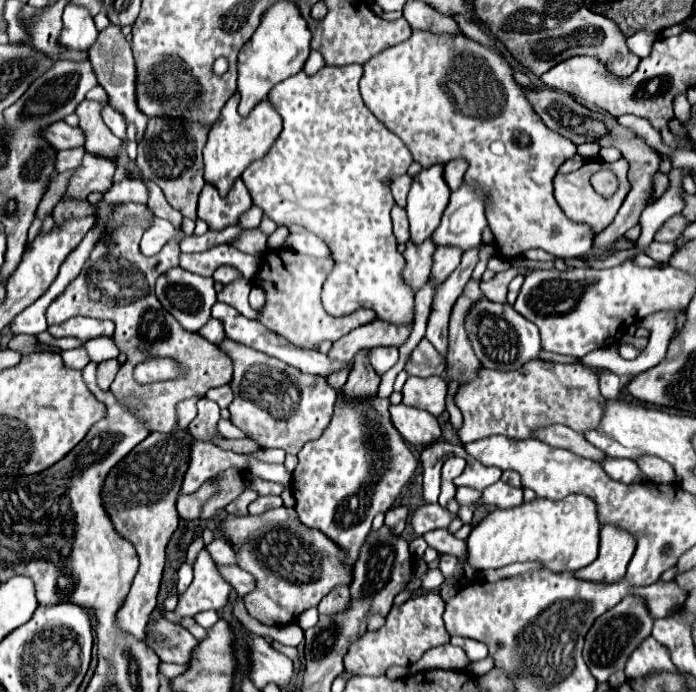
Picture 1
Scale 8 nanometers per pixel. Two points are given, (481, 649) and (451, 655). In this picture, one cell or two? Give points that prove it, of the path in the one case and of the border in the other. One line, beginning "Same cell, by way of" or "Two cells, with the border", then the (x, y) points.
Two cells, with the border (450, 643), (453, 646), (458, 646), (459, 648), (462, 648), (465, 651), (466, 659), (469, 659), (470, 663)

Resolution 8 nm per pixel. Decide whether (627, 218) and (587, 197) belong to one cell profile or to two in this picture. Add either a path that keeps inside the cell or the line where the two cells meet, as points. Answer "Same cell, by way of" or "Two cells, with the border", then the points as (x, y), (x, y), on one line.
Two cells, with the border (594, 234), (598, 234), (613, 222), (627, 194), (630, 192), (630, 182), (628, 179), (630, 164), (628, 160), (623, 158)

